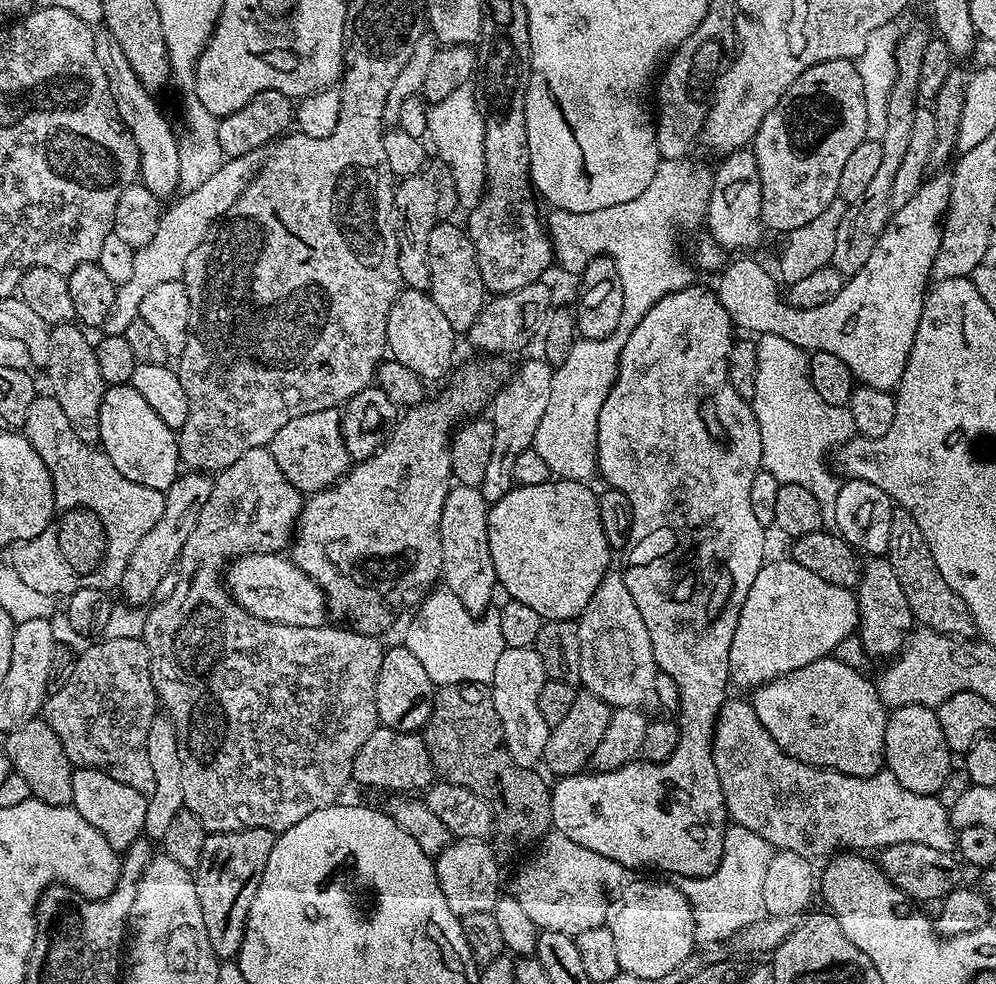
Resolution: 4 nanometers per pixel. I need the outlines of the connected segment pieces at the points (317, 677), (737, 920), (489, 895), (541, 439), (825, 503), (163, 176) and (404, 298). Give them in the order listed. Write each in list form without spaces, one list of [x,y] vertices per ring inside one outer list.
[[[267,447],[246,450],[246,454],[238,458],[238,462],[225,468],[213,479],[210,498],[206,498],[206,506],[202,506],[202,510],[194,517],[188,528],[186,546],[182,546],[178,571],[175,573],[176,585],[173,586],[172,593],[161,604],[153,603],[144,617],[142,639],[150,654],[156,698],[159,707],[163,709],[174,726],[178,738],[178,758],[182,758],[184,807],[191,811],[195,818],[198,818],[198,822],[208,834],[237,832],[247,828],[265,828],[277,834],[285,832],[290,826],[297,825],[303,818],[306,818],[306,815],[312,814],[314,810],[326,809],[337,803],[341,797],[340,792],[351,776],[362,787],[381,788],[384,794],[416,794],[421,790],[427,790],[434,783],[434,769],[423,735],[415,732],[399,732],[393,728],[380,726],[377,718],[377,678],[386,648],[385,645],[379,644],[376,636],[367,636],[364,632],[357,632],[348,626],[344,626],[344,629],[295,628],[285,624],[275,624],[262,618],[254,618],[254,614],[250,614],[242,606],[236,604],[227,587],[222,583],[222,573],[226,565],[236,557],[247,556],[250,552],[279,553],[287,549],[293,539],[294,529],[305,503],[305,497],[301,492],[289,482],[286,474],[282,474],[282,470],[278,470],[278,462],[274,462],[272,453]]]
[[[732,824],[731,827],[727,829],[724,833],[724,853],[722,858],[718,862],[718,866],[714,871],[712,871],[709,876],[678,876],[675,877],[674,883],[679,892],[685,896],[685,898],[690,902],[692,907],[692,913],[694,914],[694,922],[696,923],[696,943],[700,946],[720,946],[725,942],[723,940],[731,941],[736,937],[743,928],[749,928],[754,922],[763,920],[765,916],[768,915],[766,910],[766,901],[762,894],[762,881],[766,879],[766,866],[770,862],[770,858],[773,854],[773,847],[770,842],[766,842],[766,838],[758,838],[758,834],[754,834],[754,830],[746,830],[742,826],[737,824]]]
[[[453,839],[434,860],[436,877],[442,886],[446,906],[455,916],[463,917],[475,912],[490,912],[502,895],[500,868],[493,845],[488,840]]]
[[[692,159],[661,160],[654,170],[654,178],[650,178],[650,186],[646,186],[646,190],[642,190],[638,198],[630,198],[630,202],[618,202],[618,206],[585,212],[552,208],[549,216],[546,216],[546,231],[552,241],[552,255],[557,265],[561,264],[566,271],[579,274],[589,260],[596,256],[609,256],[614,266],[618,266],[618,278],[622,278],[622,315],[618,318],[618,326],[614,326],[612,333],[606,334],[606,338],[601,340],[577,339],[570,354],[566,354],[566,362],[555,365],[550,382],[550,402],[546,402],[542,422],[538,422],[538,430],[532,439],[532,447],[546,462],[546,466],[550,466],[553,477],[588,482],[591,481],[591,476],[597,475],[598,410],[602,410],[602,402],[606,402],[606,394],[618,372],[622,346],[626,346],[626,338],[630,338],[634,326],[638,326],[638,322],[646,318],[646,310],[650,310],[654,302],[693,283],[693,265],[688,262],[683,264],[676,257],[676,252],[672,249],[672,231],[676,224],[696,224],[705,219],[712,193],[714,168],[711,163],[703,164],[700,160]]]
[[[763,333],[756,340],[758,374],[754,378],[754,394],[750,401],[758,430],[762,434],[763,471],[774,474],[781,484],[793,484],[810,490],[818,498],[822,518],[835,521],[834,506],[838,502],[841,481],[828,469],[824,459],[831,448],[839,449],[851,441],[856,427],[847,407],[830,406],[822,402],[822,394],[814,390],[808,377],[809,353],[794,346],[787,335]]]
[[[107,30],[96,32],[94,54],[98,54],[98,63],[100,63],[103,72],[106,74],[106,82],[110,82],[110,94],[114,98],[114,106],[118,110],[126,130],[134,138],[134,146],[138,146],[138,154],[140,155],[139,183],[144,184],[146,190],[150,190],[150,194],[154,194],[157,198],[165,198],[164,196],[168,195],[168,197],[171,197],[173,195],[171,192],[180,188],[180,147],[178,139],[176,140],[171,126],[164,121],[163,114],[160,113],[159,108],[152,101],[153,95],[144,88],[142,82],[139,81],[138,75],[134,74],[129,59],[123,54],[122,47],[118,46],[113,34]]]
[[[413,288],[401,291],[390,306],[386,318],[386,338],[391,359],[406,366],[421,381],[443,381],[453,371],[452,355],[456,352],[458,334],[452,329],[450,322],[446,322],[442,310],[434,306],[432,297],[427,292],[419,292]]]

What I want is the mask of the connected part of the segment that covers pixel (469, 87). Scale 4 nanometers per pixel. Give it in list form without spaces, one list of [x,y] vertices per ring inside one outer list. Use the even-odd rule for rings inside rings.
[[[468,81],[458,86],[456,90],[442,98],[438,103],[431,105],[428,109],[428,136],[436,147],[439,161],[448,166],[452,175],[452,182],[456,186],[456,199],[459,207],[471,210],[484,195],[484,114],[478,103],[477,87]]]

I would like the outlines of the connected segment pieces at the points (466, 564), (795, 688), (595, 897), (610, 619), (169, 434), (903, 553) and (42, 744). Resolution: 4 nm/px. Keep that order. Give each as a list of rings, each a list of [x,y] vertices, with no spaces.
[[[456,484],[449,488],[446,502],[442,506],[442,522],[440,523],[440,541],[442,542],[442,573],[443,587],[449,588],[473,614],[484,614],[489,611],[488,603],[492,600],[492,587],[497,587],[494,558],[490,558],[490,538],[488,537],[488,510],[490,504],[479,487],[471,488],[465,484]]]
[[[823,656],[821,660],[810,662],[810,666],[802,666],[755,689],[750,703],[770,738],[774,738],[786,754],[816,768],[832,768],[851,776],[873,776],[885,767],[884,739],[888,712],[876,693],[875,683],[867,680],[860,671],[859,667],[844,664],[832,656]]]
[[[550,830],[519,870],[510,888],[537,929],[565,933],[575,938],[578,933],[605,925],[608,916],[608,888],[616,890],[625,883],[626,870],[613,859],[594,854],[561,832]]]
[[[609,570],[598,582],[598,590],[594,590],[594,598],[586,606],[586,610],[578,618],[580,625],[580,659],[579,683],[583,691],[602,698],[609,708],[638,708],[649,710],[656,708],[656,677],[658,669],[654,662],[654,650],[650,646],[650,634],[646,634],[646,622],[642,622],[642,614],[638,614],[638,606],[634,606],[634,598],[630,598],[630,590],[626,590],[626,582],[619,571]]]
[[[131,383],[105,387],[100,407],[99,447],[108,455],[110,462],[118,466],[118,474],[146,486],[150,490],[167,492],[176,477],[181,475],[180,441],[177,433],[146,403],[146,398],[134,390]]]
[[[899,506],[893,507],[890,518],[886,559],[890,566],[894,566],[894,575],[906,594],[906,602],[910,602],[912,619],[917,625],[957,638],[968,638],[976,632],[976,623],[966,602],[962,602],[962,598],[950,590],[946,578],[942,578],[942,570],[938,570],[934,562],[934,554],[930,554],[930,546],[926,546],[922,530],[918,530],[918,522],[914,522],[905,508]]]
[[[43,718],[26,722],[26,726],[18,726],[18,730],[7,733],[3,737],[2,746],[8,755],[15,772],[20,775],[26,786],[30,786],[35,799],[46,802],[50,806],[69,806],[74,794],[72,774],[74,766],[70,758],[66,758],[66,750],[62,750],[62,742],[58,742],[58,734],[50,730]]]

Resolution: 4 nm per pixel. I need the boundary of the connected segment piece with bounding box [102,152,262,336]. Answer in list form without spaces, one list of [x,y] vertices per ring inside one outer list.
[[[260,152],[231,157],[221,164],[218,170],[214,170],[214,174],[210,174],[210,178],[202,182],[202,186],[184,192],[181,200],[173,199],[173,204],[163,209],[158,230],[154,230],[154,238],[150,238],[146,246],[136,249],[134,270],[131,271],[130,278],[117,287],[114,306],[110,308],[110,314],[102,325],[103,335],[123,336],[126,326],[140,318],[142,298],[146,298],[146,294],[150,294],[154,286],[183,277],[186,258],[190,258],[190,253],[210,235],[214,225],[224,219],[230,206],[234,206],[234,202],[243,194],[245,184],[257,171],[261,160]]]

